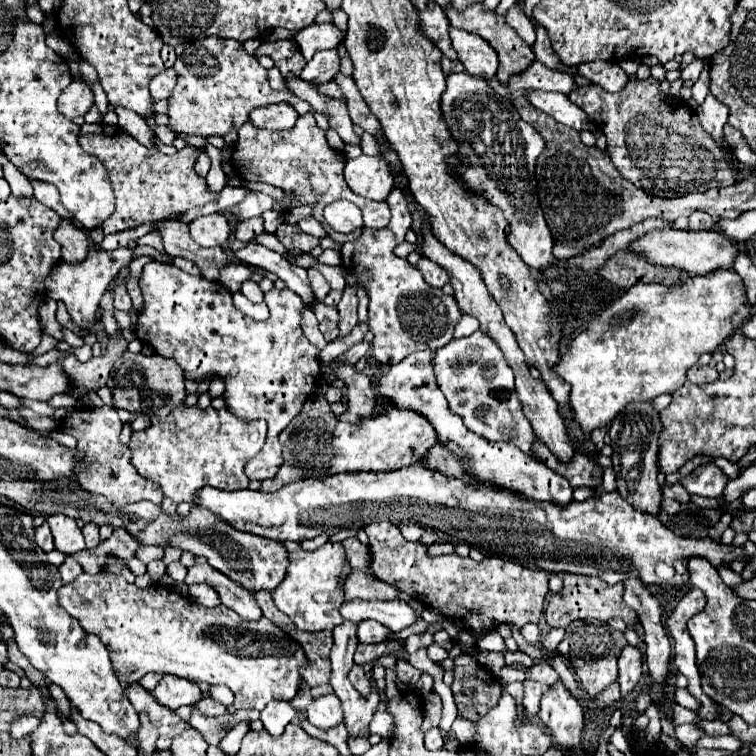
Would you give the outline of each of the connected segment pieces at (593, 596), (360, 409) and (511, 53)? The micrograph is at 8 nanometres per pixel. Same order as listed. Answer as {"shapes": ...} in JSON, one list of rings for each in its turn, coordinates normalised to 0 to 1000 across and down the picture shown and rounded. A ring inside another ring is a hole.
{"shapes":[[[[746,761],[746,779],[728,790],[728,798],[720,808],[720,816],[725,827],[730,829],[751,829],[762,819],[788,819],[788,821],[804,821],[810,816],[820,816],[828,821],[831,829],[844,824],[844,813],[825,798],[823,792],[825,774],[804,774],[794,769],[794,763],[772,763],[772,761]]],[[[450,483],[444,491],[439,491],[437,485],[429,485],[429,493],[442,493],[458,507],[460,541],[455,549],[447,552],[448,557],[474,560],[495,549],[497,515],[492,504],[481,496],[481,491],[471,491],[468,483]]],[[[632,4],[632,7],[619,7],[614,15],[603,15],[603,12],[587,12],[590,20],[593,20],[593,28],[598,36],[606,36],[606,38],[614,38],[619,44],[630,44],[635,49],[640,49],[651,62],[653,67],[659,70],[659,107],[664,112],[672,110],[675,99],[680,97],[690,97],[693,91],[701,89],[701,83],[706,81],[706,67],[701,60],[696,60],[685,44],[680,38],[675,38],[675,33],[669,33],[669,22],[667,20],[659,20],[656,15],[640,15],[640,7]]]]}

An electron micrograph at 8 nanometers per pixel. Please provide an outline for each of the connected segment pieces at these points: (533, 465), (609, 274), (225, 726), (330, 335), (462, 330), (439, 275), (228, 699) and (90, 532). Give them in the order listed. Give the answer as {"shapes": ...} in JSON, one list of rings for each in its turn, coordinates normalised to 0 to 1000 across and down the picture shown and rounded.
{"shapes":[[[[569,462],[542,467],[534,478],[529,478],[526,483],[519,483],[516,491],[505,496],[505,501],[497,504],[500,522],[526,541],[542,541],[542,544],[558,546],[558,552],[563,552],[569,562],[574,562],[579,586],[590,589],[595,599],[608,604],[614,612],[614,620],[622,628],[632,634],[646,634],[651,639],[659,639],[680,649],[688,649],[696,657],[709,660],[709,663],[730,663],[735,668],[751,668],[757,663],[757,644],[743,628],[733,626],[728,618],[717,615],[717,610],[709,610],[704,602],[690,599],[685,591],[675,586],[643,583],[640,578],[616,567],[611,554],[606,554],[606,549],[601,549],[593,541],[590,528],[579,517],[574,488],[571,488],[571,475],[574,475],[574,464]]],[[[812,335],[812,340],[807,340],[807,345],[802,345],[788,361],[802,372],[810,372],[817,382],[833,382],[841,374],[876,374],[892,380],[913,366],[913,361],[899,356],[860,351],[836,335]]],[[[257,930],[249,956],[270,972],[275,985],[288,985],[296,978],[299,967],[304,967],[310,959],[315,959],[323,951],[343,951],[343,947],[341,940],[333,940],[333,938],[323,940],[320,938],[320,940],[312,940],[312,943],[299,943],[296,948],[272,948],[270,943],[262,943],[262,935]]],[[[426,425],[426,427],[421,430],[421,435],[423,435],[423,440],[429,443],[431,451],[442,451],[442,448],[447,446],[447,430],[439,427],[439,425]]],[[[611,417],[611,422],[606,425],[606,430],[601,434],[601,446],[619,446],[619,443],[624,443],[632,435],[635,435],[635,430],[632,430],[630,419]]],[[[558,340],[553,348],[550,348],[550,356],[561,364],[563,374],[569,374],[571,380],[587,380],[590,374],[595,374],[593,369],[593,358],[585,356],[579,348]]],[[[278,906],[278,919],[280,919],[286,927],[296,930],[296,933],[307,933],[307,927],[310,927],[310,919],[304,917],[304,911],[291,909],[291,906]]],[[[111,694],[108,705],[111,705],[111,713],[114,713],[114,724],[127,724],[127,721],[132,718],[130,697],[124,697],[124,694]]]]}

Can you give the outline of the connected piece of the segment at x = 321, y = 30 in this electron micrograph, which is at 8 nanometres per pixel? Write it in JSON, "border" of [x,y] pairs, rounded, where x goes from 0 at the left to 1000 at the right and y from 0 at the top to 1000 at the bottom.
{"border":[[[415,30],[392,44],[392,54],[405,81],[410,81],[421,67],[447,62],[452,52],[455,52],[455,44],[442,30],[434,30],[434,33]]]}

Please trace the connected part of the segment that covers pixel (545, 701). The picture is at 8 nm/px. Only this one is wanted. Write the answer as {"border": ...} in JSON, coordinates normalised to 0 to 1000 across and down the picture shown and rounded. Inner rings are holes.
{"border":[[[741,898],[728,909],[725,917],[717,919],[712,951],[717,959],[722,959],[738,988],[759,991],[770,983],[770,935]]]}

